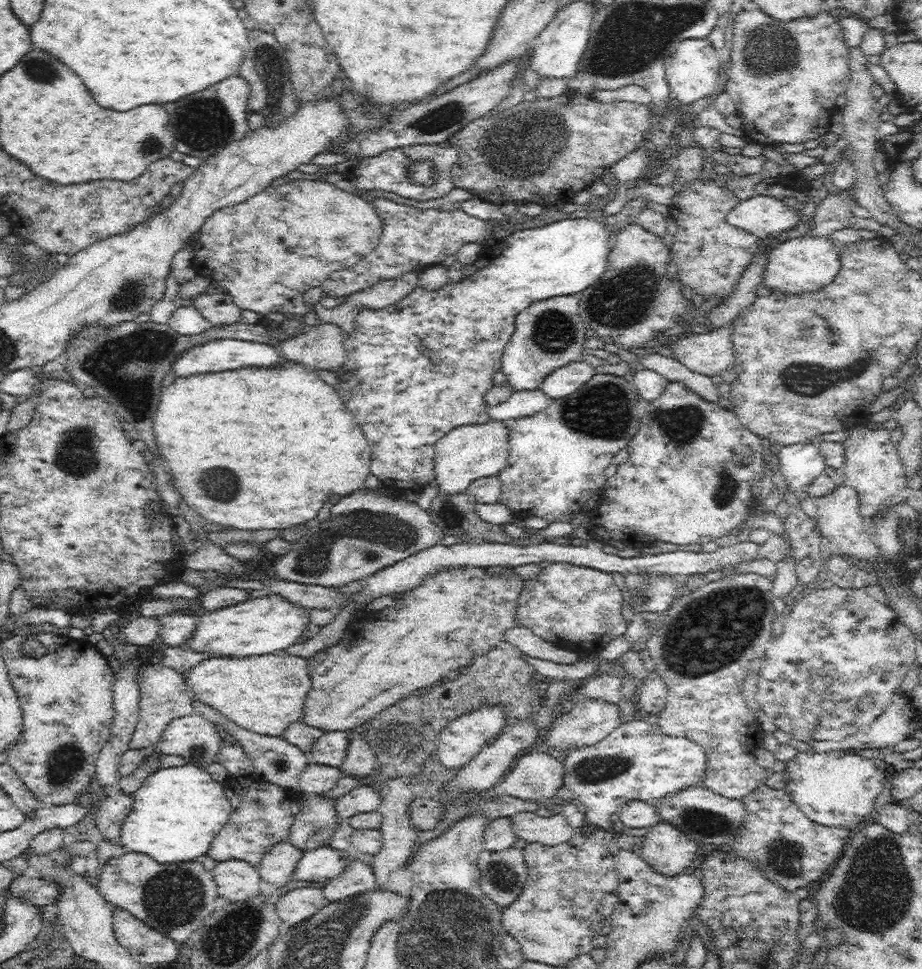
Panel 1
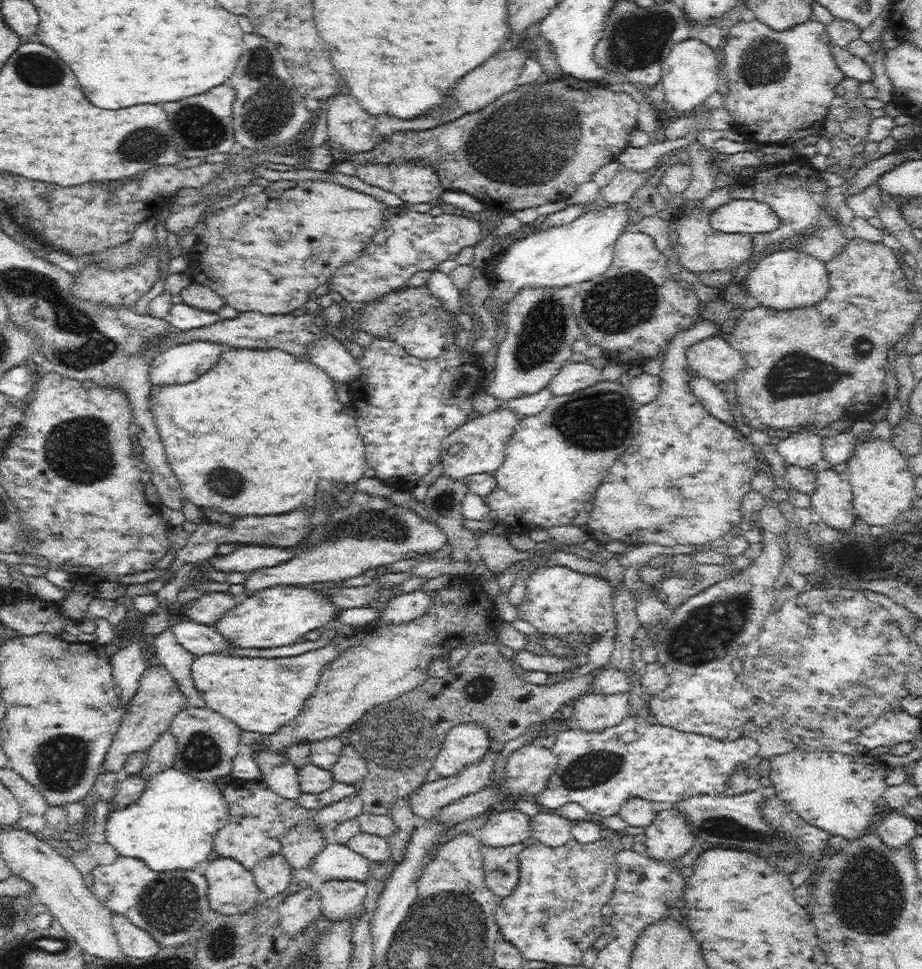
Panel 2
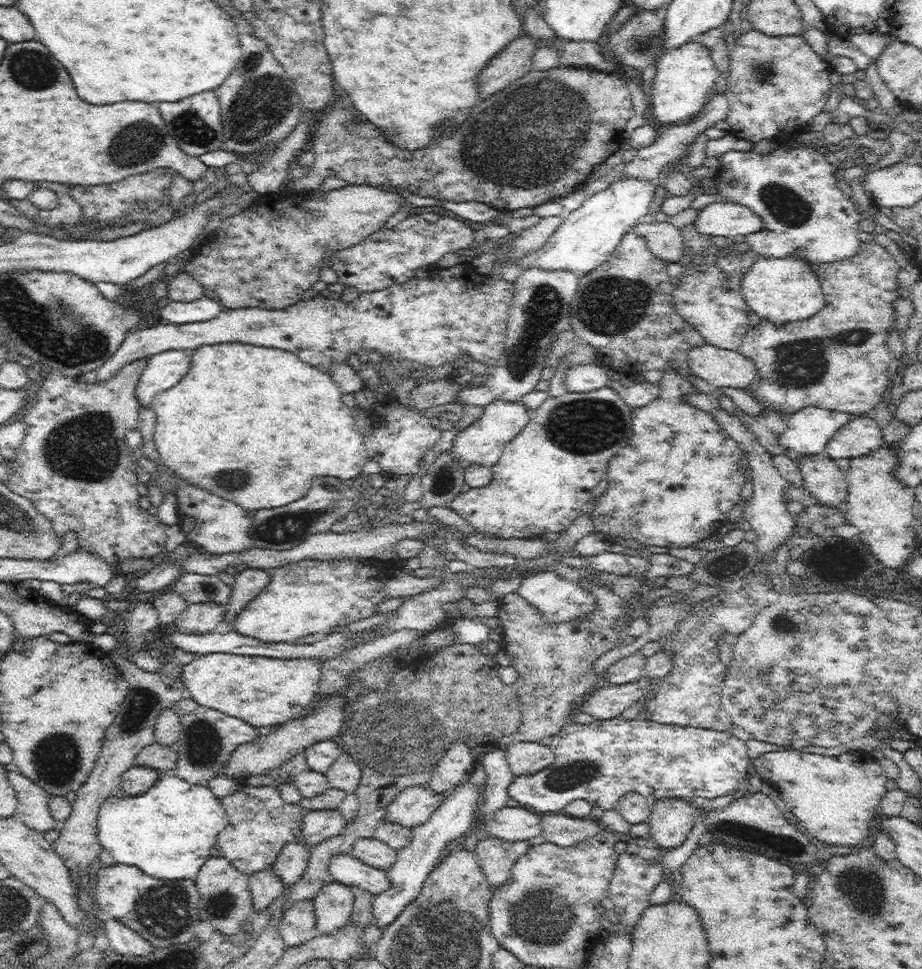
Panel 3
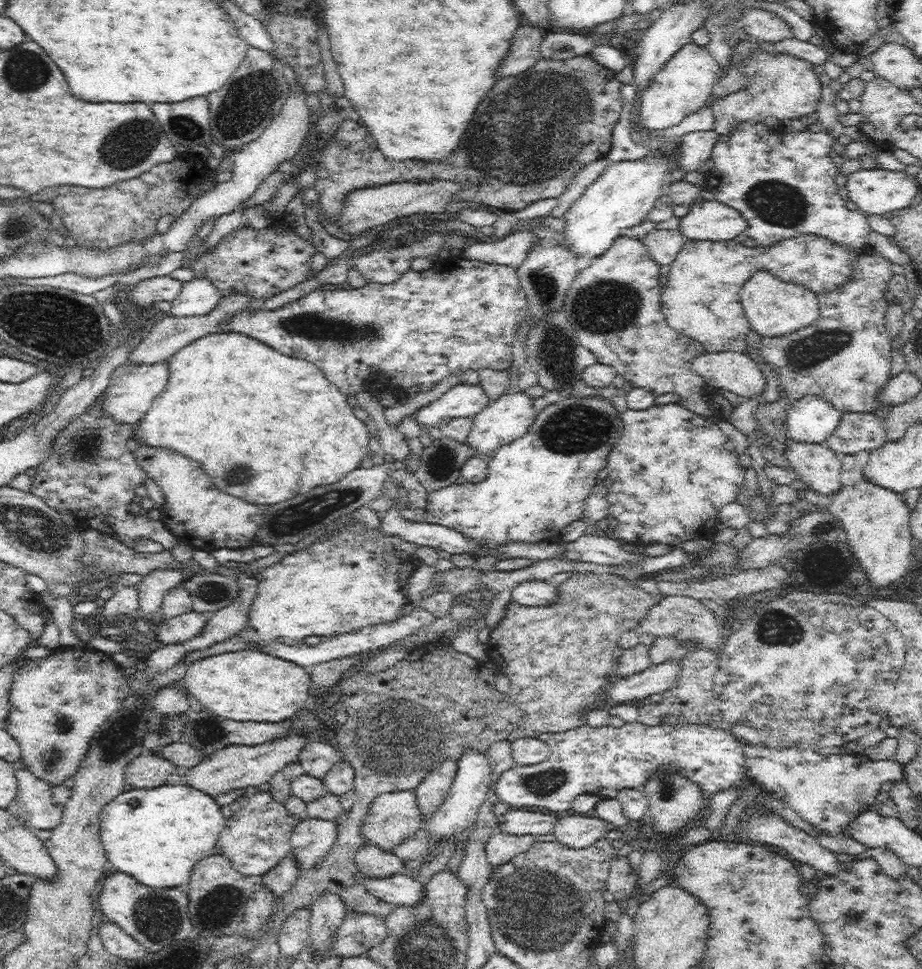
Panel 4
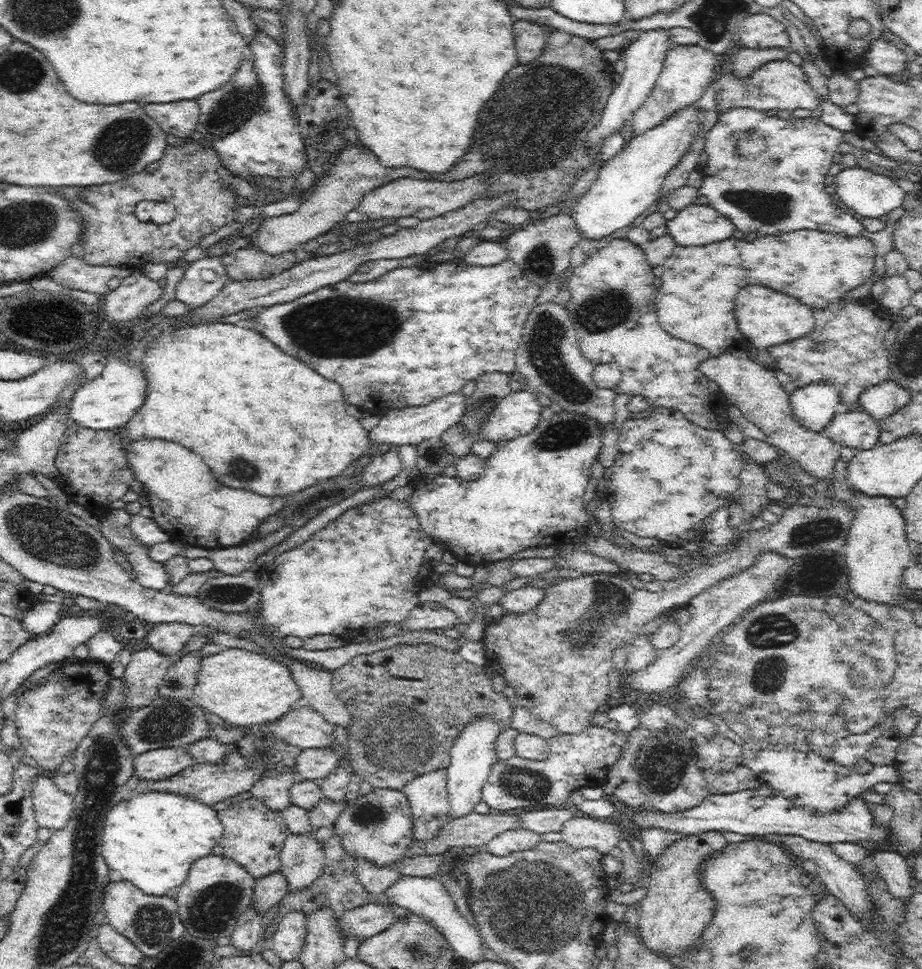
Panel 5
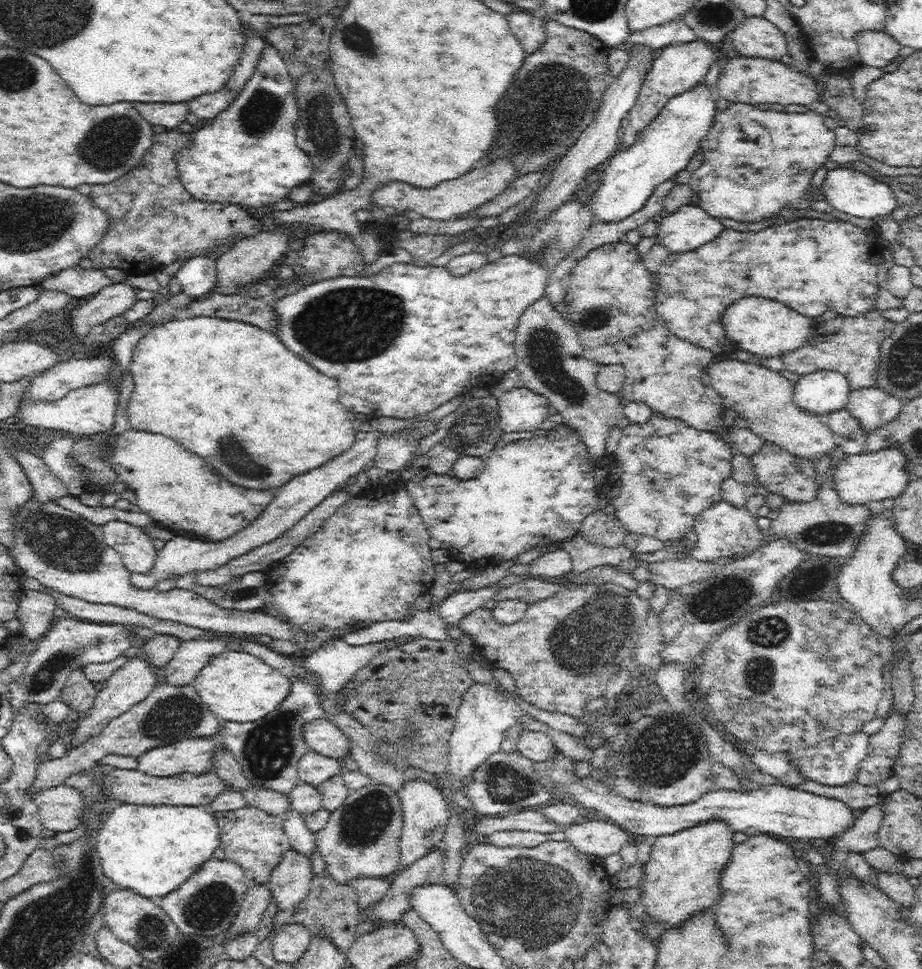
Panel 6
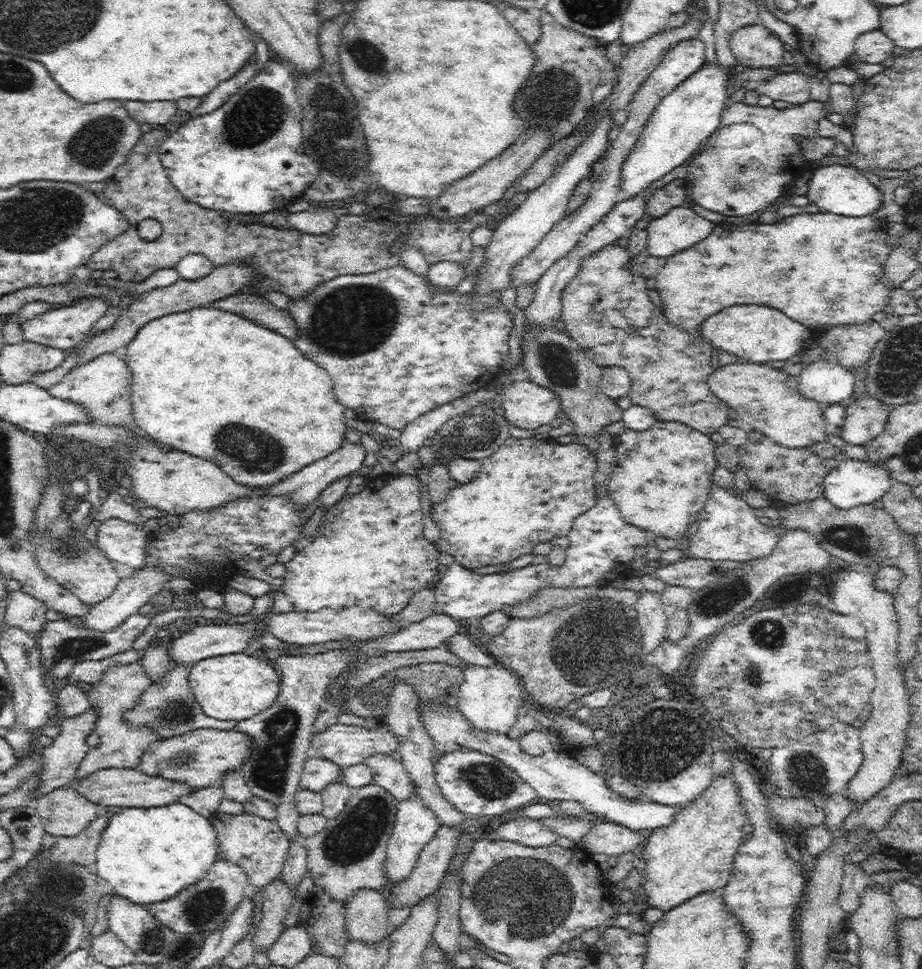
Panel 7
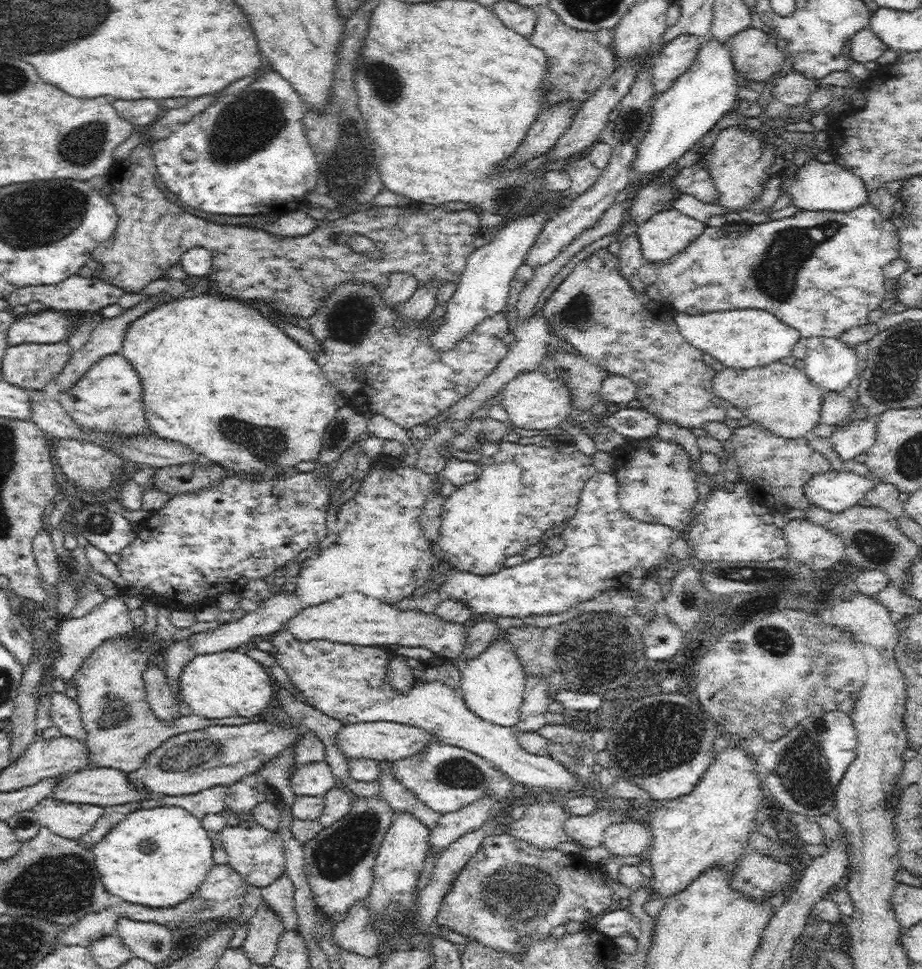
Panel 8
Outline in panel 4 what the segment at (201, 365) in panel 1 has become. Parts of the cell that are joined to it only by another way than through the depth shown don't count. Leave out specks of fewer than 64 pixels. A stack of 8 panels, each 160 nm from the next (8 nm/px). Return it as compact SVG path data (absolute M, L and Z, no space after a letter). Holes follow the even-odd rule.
M126 360L112 372L112 378L106 386L104 393L98 398L98 405L102 413L106 413L114 421L136 425L148 412L152 401L161 393L168 382L168 363L166 361L156 364L129 364Z

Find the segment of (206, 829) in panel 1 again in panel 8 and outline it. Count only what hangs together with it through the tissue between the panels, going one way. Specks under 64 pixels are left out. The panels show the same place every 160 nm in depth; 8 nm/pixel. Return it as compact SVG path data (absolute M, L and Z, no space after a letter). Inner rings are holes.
M180 806L132 811L93 846L95 863L110 894L152 908L171 907L196 893L215 864L212 835Z

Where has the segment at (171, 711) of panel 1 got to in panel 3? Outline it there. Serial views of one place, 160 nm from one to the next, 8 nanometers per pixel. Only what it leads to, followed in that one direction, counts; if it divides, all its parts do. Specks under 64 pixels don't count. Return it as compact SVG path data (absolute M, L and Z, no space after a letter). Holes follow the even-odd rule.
M118 643L109 653L122 674L122 678L130 684L129 691L123 702L120 714L114 718L114 722L108 726L104 744L100 748L100 754L96 758L96 764L92 772L88 774L86 782L76 790L76 798L72 802L72 812L69 818L60 824L60 838L52 843L56 854L68 869L72 881L76 880L78 870L88 873L89 866L96 862L98 855L103 851L97 837L97 816L102 802L108 797L119 794L121 776L134 765L134 759L145 747L150 747L155 740L155 726L158 714L166 708L174 709L175 703L187 695L186 686L180 679L183 668L191 660L197 657L192 652L186 652L174 647L168 662L162 665L158 672L145 672L135 665L130 659L126 659L125 647Z

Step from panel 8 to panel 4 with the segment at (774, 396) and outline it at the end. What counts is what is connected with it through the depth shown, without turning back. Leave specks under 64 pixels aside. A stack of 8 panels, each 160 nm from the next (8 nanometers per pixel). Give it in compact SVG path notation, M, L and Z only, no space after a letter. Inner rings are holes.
M725 351L720 353L702 353L692 359L691 367L707 381L711 388L726 389L745 399L760 394L765 387L766 378L756 362L748 353L734 353ZM788 438L783 451L797 478L821 494L833 495L840 490L842 471L840 455L826 444L798 442Z

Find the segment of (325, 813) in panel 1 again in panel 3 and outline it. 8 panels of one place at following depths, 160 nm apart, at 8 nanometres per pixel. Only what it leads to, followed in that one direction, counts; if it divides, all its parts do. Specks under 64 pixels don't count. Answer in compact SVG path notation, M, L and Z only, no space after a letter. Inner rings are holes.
M301 839L292 841L284 845L271 867L272 871L280 877L282 884L293 885L303 875L310 854L311 848L308 843L304 843Z

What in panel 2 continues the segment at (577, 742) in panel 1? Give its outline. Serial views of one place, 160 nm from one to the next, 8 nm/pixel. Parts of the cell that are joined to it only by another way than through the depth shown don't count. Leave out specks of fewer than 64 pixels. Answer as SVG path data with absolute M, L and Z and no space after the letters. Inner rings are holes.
M586 692L574 701L574 716L567 721L567 728L574 730L604 730L620 724L631 714L628 694L604 695Z

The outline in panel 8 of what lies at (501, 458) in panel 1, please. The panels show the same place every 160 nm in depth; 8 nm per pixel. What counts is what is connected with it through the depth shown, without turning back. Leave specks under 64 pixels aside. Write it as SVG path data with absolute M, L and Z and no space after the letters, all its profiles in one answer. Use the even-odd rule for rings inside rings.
M520 372L506 384L500 394L500 405L508 412L511 425L526 430L550 430L556 428L574 408L572 393L562 379L550 377L544 372Z

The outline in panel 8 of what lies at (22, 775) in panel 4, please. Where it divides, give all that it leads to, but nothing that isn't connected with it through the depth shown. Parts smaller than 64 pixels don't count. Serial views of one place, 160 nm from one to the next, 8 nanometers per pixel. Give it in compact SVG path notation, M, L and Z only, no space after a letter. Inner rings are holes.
M52 797L40 801L34 808L42 827L64 838L80 839L100 820L105 807L58 801Z

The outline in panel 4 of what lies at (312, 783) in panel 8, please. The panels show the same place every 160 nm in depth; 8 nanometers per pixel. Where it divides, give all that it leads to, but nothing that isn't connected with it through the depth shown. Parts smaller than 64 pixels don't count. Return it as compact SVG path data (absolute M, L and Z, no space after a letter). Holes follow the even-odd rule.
M311 740L300 751L298 762L303 771L321 779L338 761L342 754L335 743Z

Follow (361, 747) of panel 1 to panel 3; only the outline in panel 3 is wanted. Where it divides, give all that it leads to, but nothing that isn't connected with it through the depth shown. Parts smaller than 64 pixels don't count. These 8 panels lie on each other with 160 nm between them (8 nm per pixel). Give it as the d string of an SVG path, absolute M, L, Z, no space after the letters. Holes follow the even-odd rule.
M342 751L341 755L325 772L329 786L347 793L354 793L361 780L361 770L350 753Z

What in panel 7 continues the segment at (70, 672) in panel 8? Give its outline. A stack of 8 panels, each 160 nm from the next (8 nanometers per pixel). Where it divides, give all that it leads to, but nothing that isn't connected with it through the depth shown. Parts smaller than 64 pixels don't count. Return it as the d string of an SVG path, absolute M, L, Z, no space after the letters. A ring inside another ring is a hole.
M158 566L136 569L128 578L122 578L121 582L116 585L116 588L112 591L111 596L102 600L99 604L94 605L88 614L86 614L82 620L79 620L79 623L82 627L94 629L102 633L114 630L114 628L120 626L128 616L139 612L140 608L150 600L155 600L156 594L163 589L164 584L166 584L168 580L172 579L169 579L165 571L161 570Z

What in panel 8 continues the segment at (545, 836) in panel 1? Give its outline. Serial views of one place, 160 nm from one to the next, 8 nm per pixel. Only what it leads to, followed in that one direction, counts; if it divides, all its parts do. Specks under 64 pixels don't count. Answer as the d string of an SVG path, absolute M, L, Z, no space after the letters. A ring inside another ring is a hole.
M629 821L611 824L605 830L604 845L612 854L646 858L652 844L652 830L646 824Z

